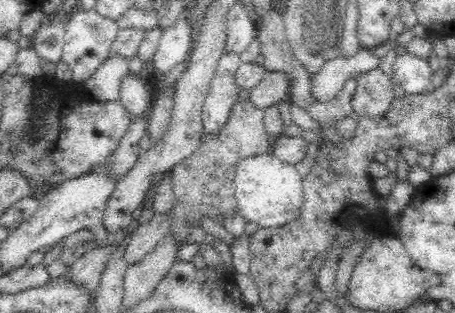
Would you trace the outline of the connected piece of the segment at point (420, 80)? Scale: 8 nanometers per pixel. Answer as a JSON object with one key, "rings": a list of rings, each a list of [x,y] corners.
{"rings":[[[408,52],[399,55],[393,65],[393,80],[407,94],[423,94],[430,87],[433,73],[429,61],[419,59]]]}

